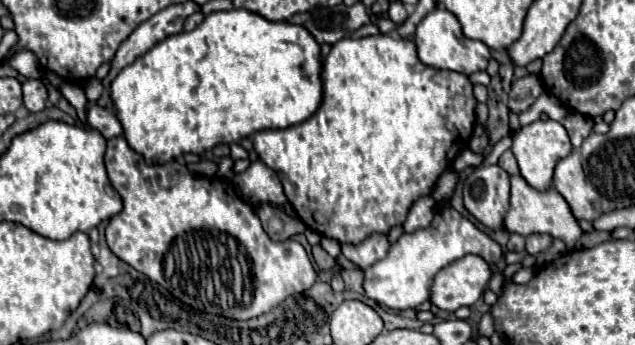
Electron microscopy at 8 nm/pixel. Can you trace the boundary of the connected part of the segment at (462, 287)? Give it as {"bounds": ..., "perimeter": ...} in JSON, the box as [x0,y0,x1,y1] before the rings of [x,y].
{"bounds":[430,256,492,312],"perimeter":[[[464,256],[442,268],[430,290],[430,302],[446,312],[456,312],[460,306],[472,306],[486,290],[492,272],[480,256]]]}

